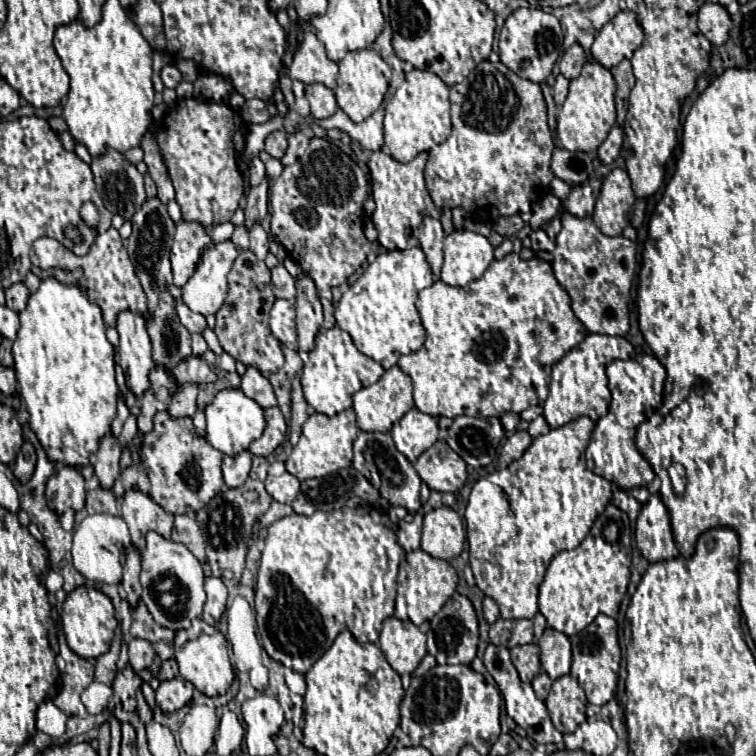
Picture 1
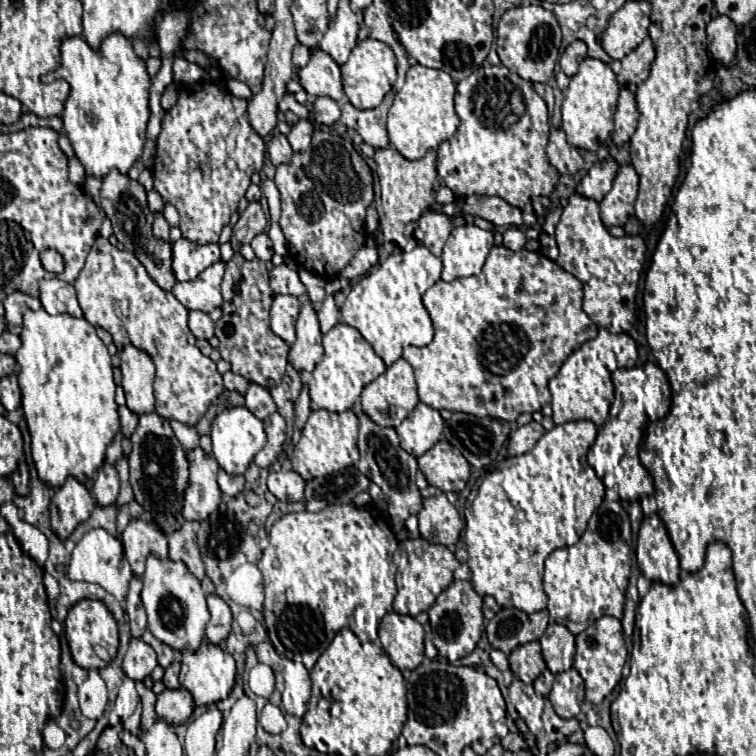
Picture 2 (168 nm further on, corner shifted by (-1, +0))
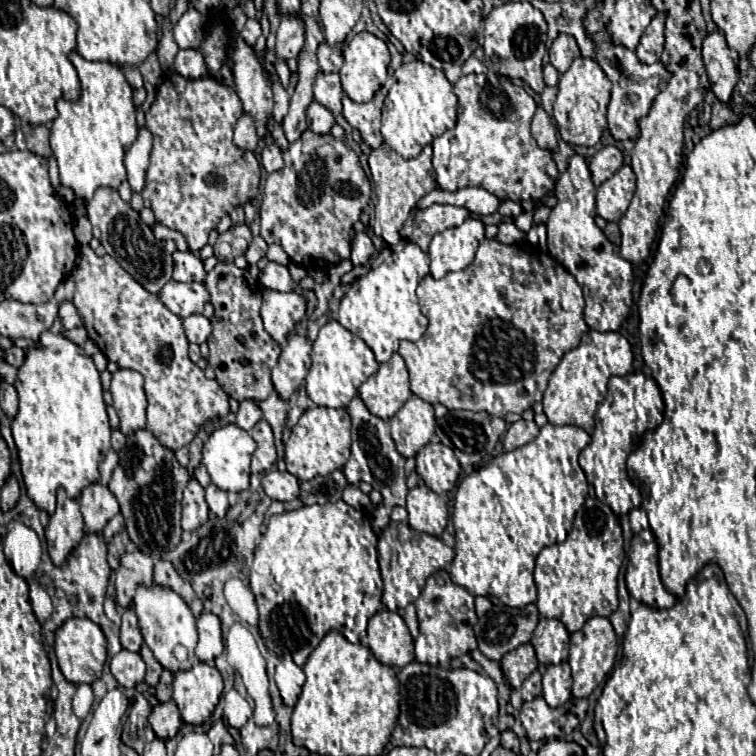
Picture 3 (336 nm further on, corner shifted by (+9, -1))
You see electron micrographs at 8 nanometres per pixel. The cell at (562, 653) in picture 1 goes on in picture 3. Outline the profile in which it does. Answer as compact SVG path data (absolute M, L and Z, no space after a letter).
M540 618L530 642L536 650L536 658L542 664L560 664L568 658L570 632L560 620Z

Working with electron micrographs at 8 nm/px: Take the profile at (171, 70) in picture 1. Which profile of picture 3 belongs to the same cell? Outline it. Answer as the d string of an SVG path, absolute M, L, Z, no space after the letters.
M188 48L188 50L180 50L176 54L176 62L174 62L176 72L180 72L184 78L204 78L208 76L208 68L204 62L204 56L200 50Z

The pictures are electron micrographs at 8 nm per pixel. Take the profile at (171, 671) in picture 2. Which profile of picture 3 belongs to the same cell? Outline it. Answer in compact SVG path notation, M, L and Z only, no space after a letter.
M164 670L160 676L160 682L156 686L156 698L160 702L170 702L172 700L172 672Z

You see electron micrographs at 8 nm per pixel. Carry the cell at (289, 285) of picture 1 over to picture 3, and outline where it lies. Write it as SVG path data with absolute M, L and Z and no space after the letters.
M268 262L268 266L260 272L260 284L270 290L280 290L280 292L296 290L296 284L294 284L288 268L278 262Z

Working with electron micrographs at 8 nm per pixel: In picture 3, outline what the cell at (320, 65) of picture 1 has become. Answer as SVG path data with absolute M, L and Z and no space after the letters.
M318 74L316 82L314 82L314 100L320 102L322 106L326 106L334 116L338 116L342 112L342 84L340 84L340 76L338 74Z

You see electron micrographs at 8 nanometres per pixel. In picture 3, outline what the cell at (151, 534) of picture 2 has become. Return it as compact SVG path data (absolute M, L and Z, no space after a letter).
M140 550L126 552L122 556L122 568L116 570L116 602L122 610L132 608L132 596L140 584L154 584L152 582L152 568L154 562L150 556L142 554Z

